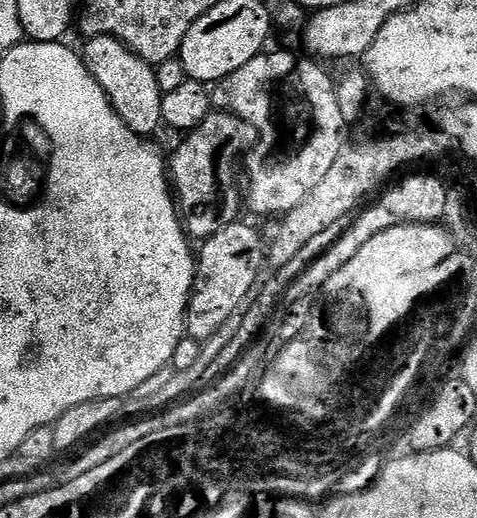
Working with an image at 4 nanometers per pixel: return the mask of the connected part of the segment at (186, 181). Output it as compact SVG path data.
M215 111L196 129L186 134L187 142L179 153L179 165L183 170L179 173L179 189L177 185L177 208L183 227L192 238L206 239L214 233L220 233L224 225L236 224L238 217L235 216L239 213L239 205L241 209L241 189L227 181L219 185L219 169L215 166L215 160L219 157L223 141L230 137L235 141L243 141L247 133L249 137L249 126L245 122L226 111Z

